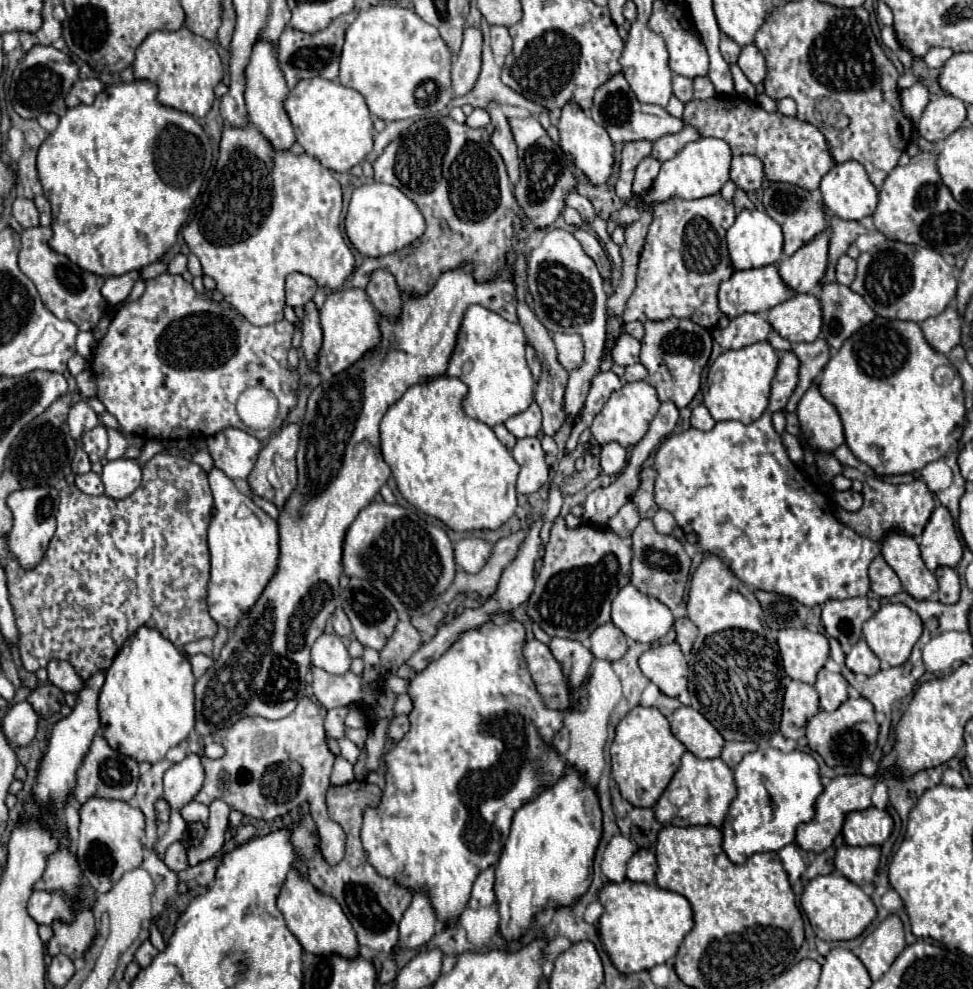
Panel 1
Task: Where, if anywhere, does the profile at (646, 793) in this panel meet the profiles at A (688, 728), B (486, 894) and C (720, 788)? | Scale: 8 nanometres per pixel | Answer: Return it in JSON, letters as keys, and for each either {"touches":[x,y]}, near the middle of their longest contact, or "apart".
{"A":{"touches":[675,736]},"B":"apart","C":{"touches":[671,778]}}

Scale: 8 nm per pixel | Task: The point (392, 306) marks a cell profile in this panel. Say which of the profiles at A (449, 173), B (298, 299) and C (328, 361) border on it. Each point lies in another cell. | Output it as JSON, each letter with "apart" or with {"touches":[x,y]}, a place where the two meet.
{"A":{"touches":[390,274]},"B":"apart","C":{"touches":[372,303]}}

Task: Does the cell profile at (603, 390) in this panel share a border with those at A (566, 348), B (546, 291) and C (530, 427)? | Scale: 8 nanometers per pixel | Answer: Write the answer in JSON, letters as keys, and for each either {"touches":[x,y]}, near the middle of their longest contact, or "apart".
{"A":"apart","B":{"touches":[587,393]},"C":"apart"}

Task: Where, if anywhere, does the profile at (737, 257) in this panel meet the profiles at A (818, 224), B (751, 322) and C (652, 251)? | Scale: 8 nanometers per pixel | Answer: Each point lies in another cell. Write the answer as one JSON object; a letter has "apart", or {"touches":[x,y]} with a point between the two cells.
{"A":{"touches":[780,228]},"B":"apart","C":{"touches":[727,244]}}

